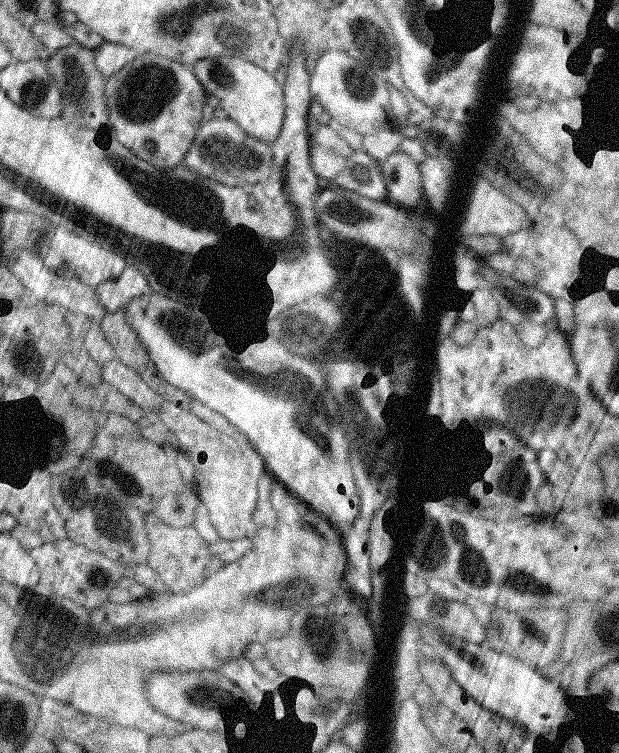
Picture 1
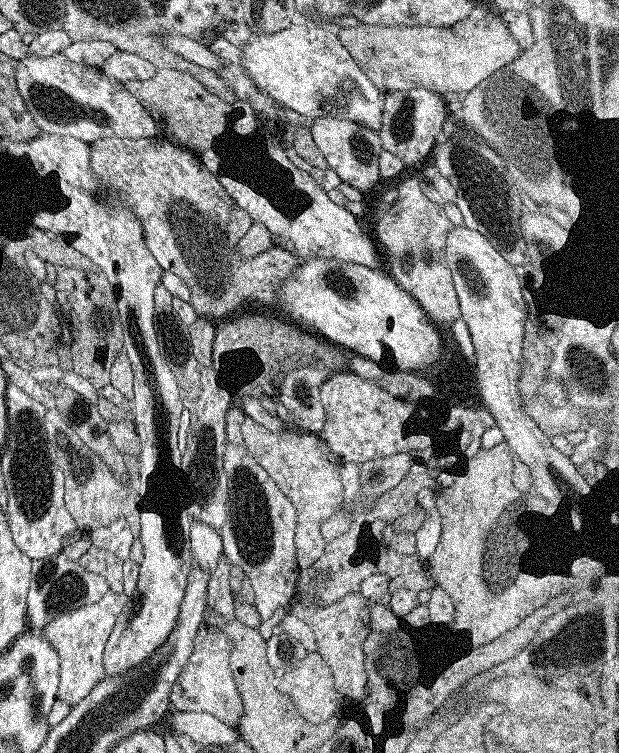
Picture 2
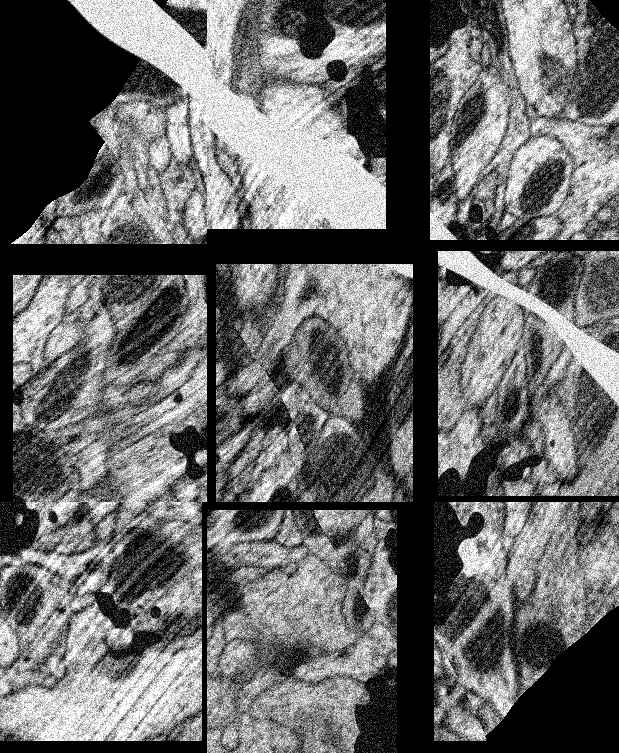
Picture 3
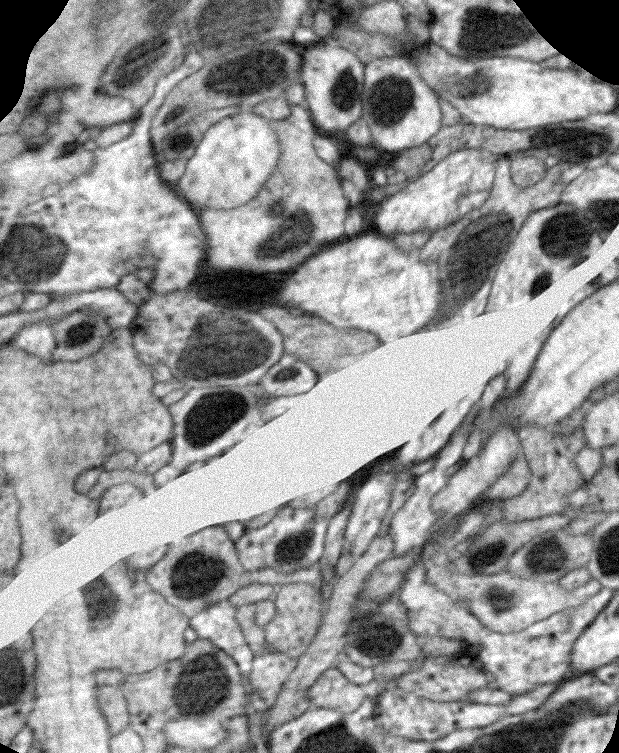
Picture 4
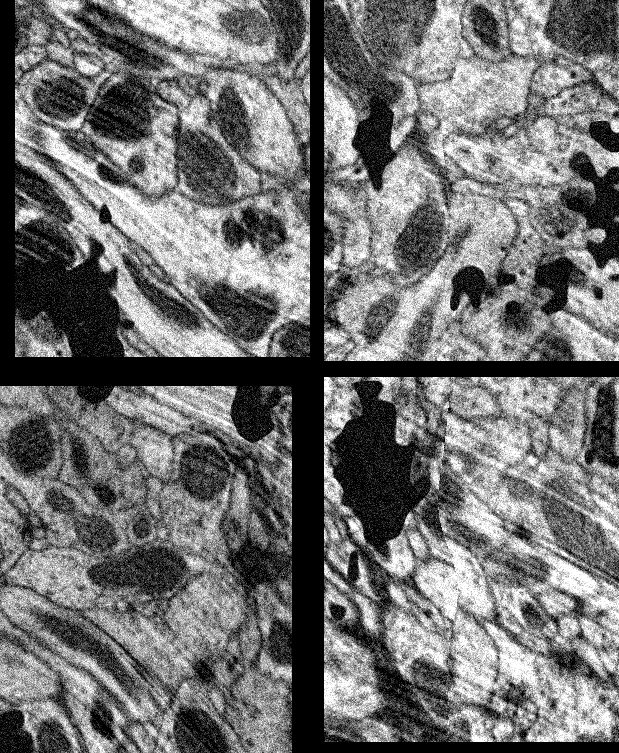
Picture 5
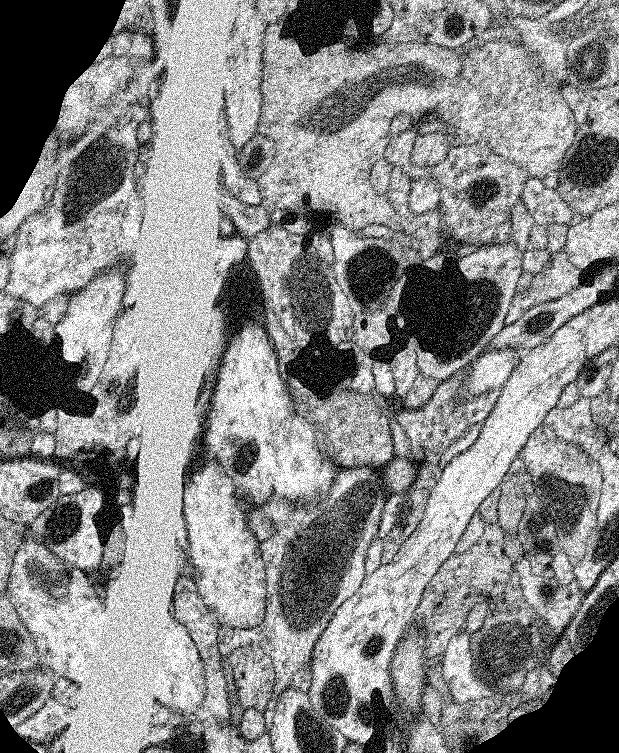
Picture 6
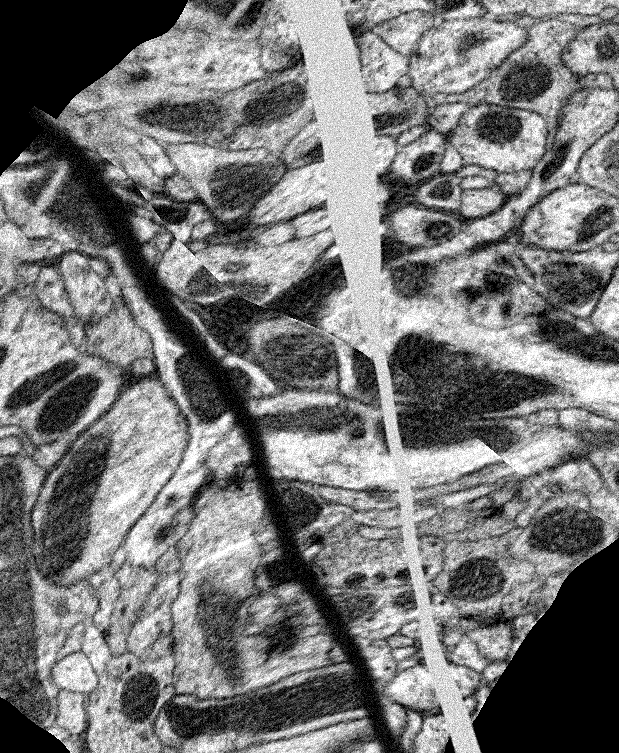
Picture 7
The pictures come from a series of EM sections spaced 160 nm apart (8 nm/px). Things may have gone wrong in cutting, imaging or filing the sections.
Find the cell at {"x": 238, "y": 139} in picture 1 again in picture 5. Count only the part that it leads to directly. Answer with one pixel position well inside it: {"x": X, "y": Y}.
{"x": 207, "y": 166}

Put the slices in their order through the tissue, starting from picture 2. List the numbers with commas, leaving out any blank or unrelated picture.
2, 6, 4, 3, 5, 7, 1

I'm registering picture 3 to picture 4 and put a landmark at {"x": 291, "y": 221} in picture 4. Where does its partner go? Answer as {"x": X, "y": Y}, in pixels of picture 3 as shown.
{"x": 442, "y": 342}

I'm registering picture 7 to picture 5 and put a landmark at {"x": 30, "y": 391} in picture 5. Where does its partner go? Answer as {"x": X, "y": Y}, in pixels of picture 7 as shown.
{"x": 520, "y": 541}

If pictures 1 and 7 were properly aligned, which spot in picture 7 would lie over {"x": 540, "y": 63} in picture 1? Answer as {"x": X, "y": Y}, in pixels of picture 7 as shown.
{"x": 284, "y": 19}

